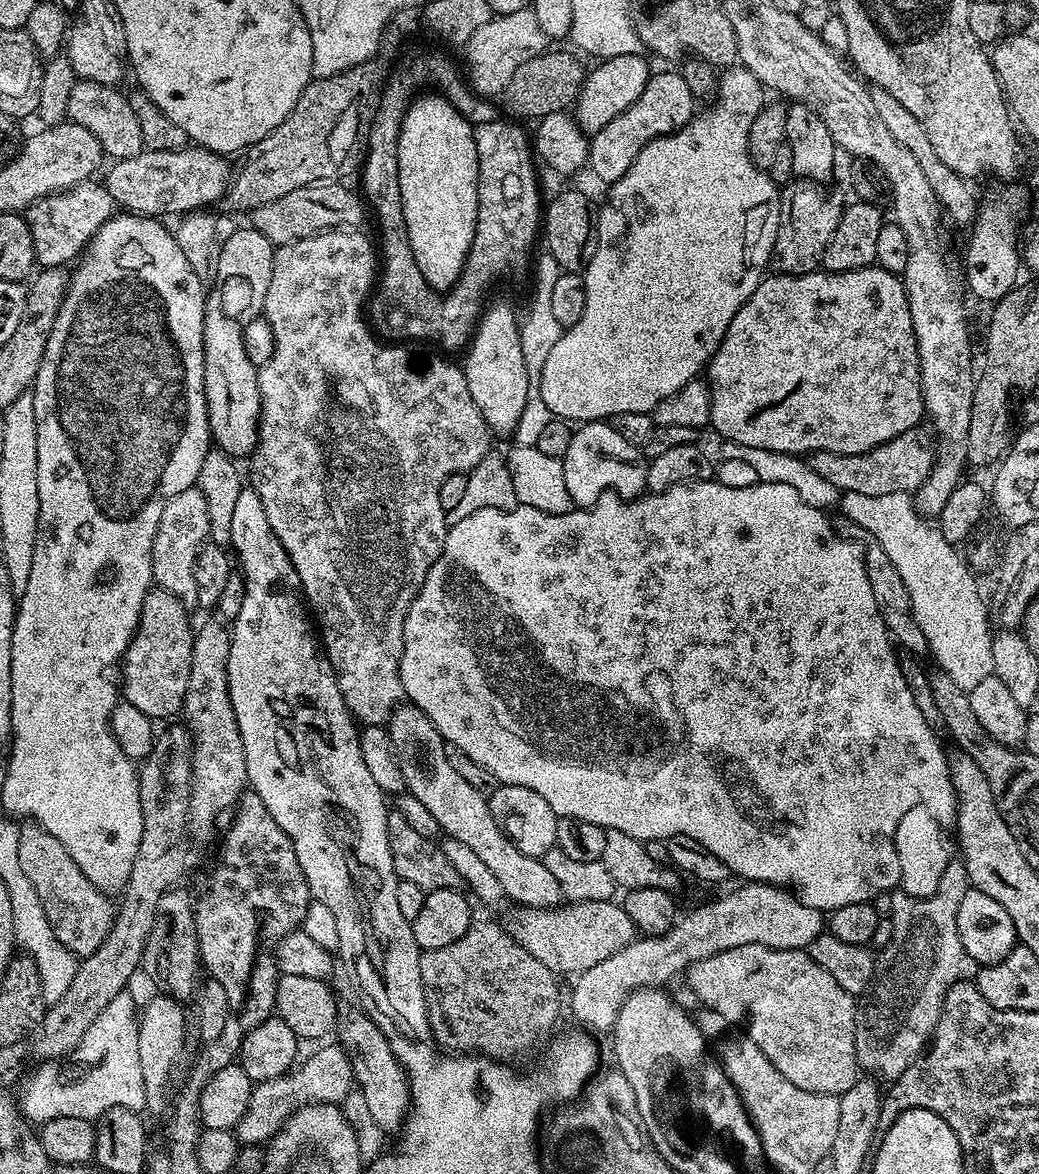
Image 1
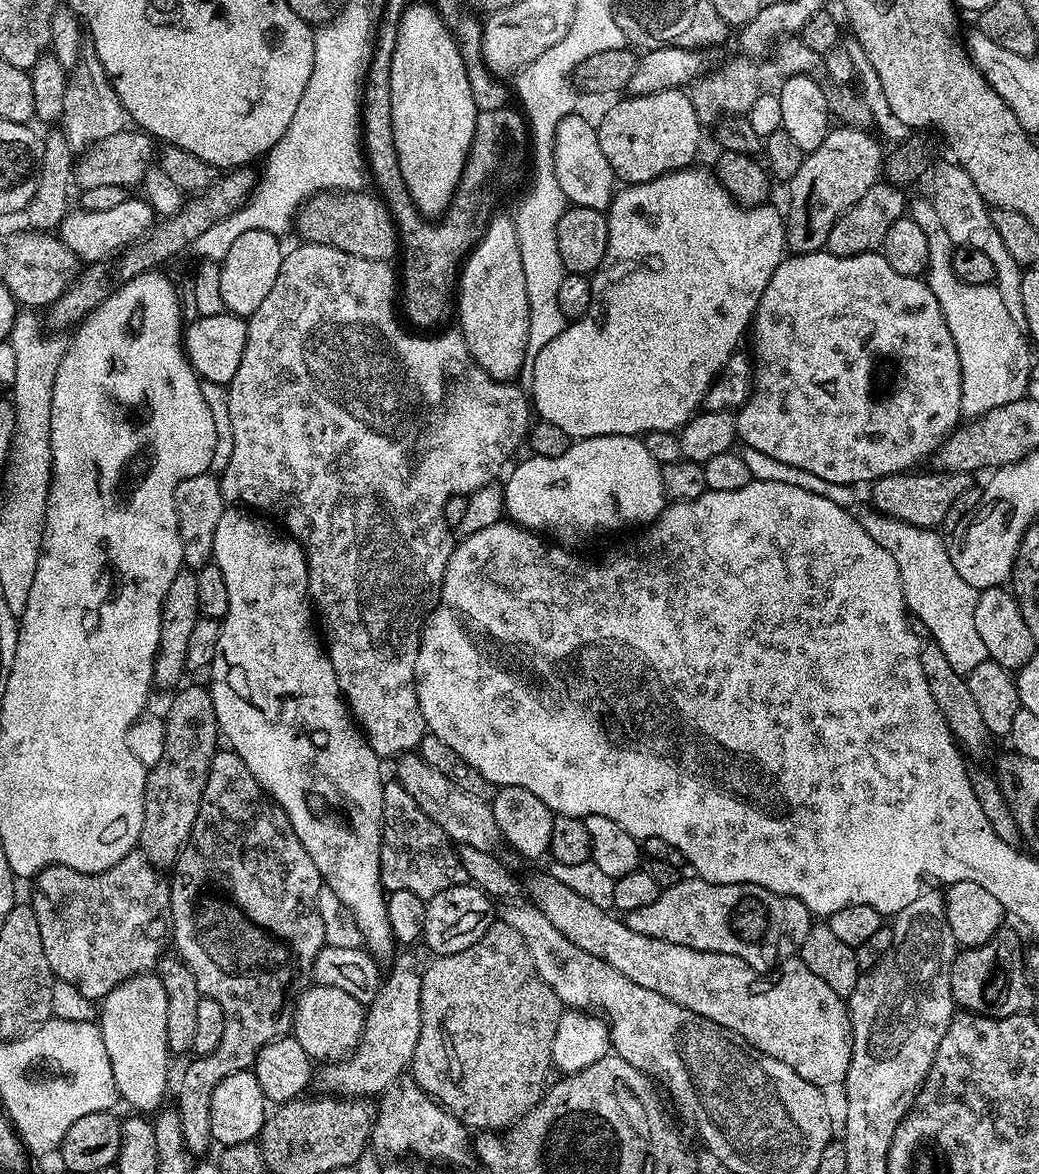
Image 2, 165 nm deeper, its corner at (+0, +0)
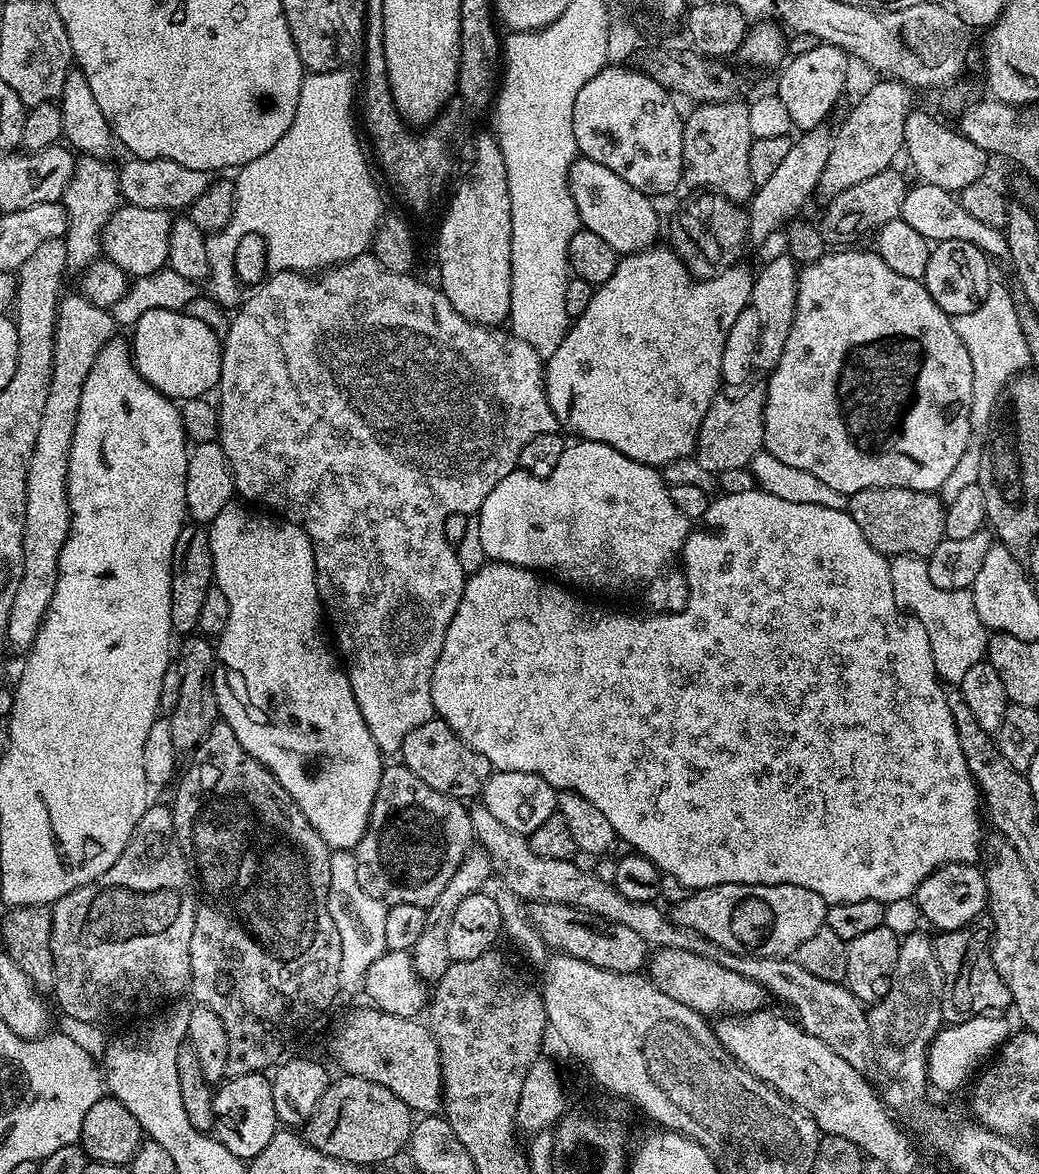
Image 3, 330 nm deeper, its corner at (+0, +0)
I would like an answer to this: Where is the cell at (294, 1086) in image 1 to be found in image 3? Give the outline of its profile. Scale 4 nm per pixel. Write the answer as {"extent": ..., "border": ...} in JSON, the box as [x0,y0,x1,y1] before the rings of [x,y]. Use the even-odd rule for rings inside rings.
{"extent":[410,846,494,982],"border":[[[473,846],[462,858],[454,878],[450,878],[450,882],[446,882],[446,890],[442,890],[442,894],[438,894],[438,898],[434,898],[434,902],[428,905],[426,926],[423,927],[418,942],[414,942],[410,953],[414,970],[419,974],[421,980],[435,982],[442,978],[442,974],[446,974],[446,970],[453,961],[449,947],[446,946],[446,936],[450,922],[454,919],[454,912],[458,910],[459,904],[469,898],[470,895],[485,891],[489,887],[488,879],[493,879],[493,876],[494,869],[488,857],[488,851],[482,847]]]}

